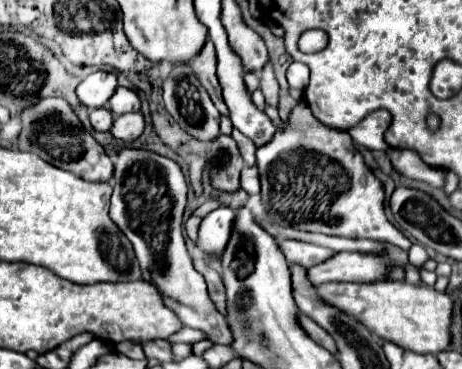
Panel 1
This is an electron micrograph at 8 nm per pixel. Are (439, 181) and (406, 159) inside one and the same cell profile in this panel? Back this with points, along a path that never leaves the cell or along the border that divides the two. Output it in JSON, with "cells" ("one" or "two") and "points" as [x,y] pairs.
{"cells":"one","points":[[420,172]]}

